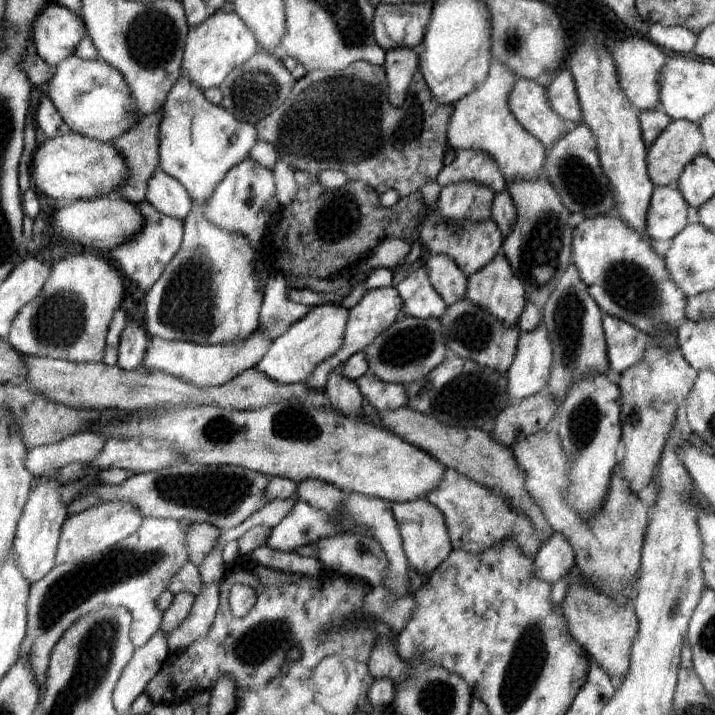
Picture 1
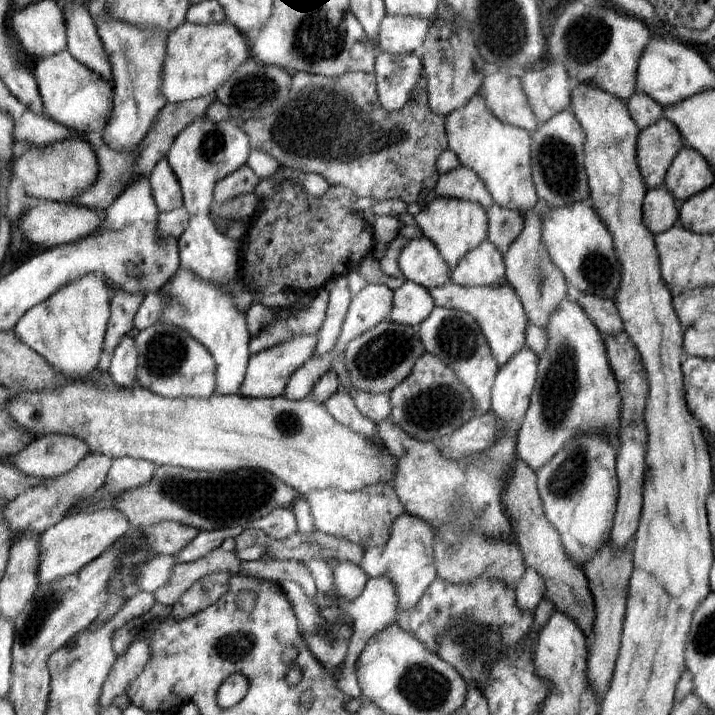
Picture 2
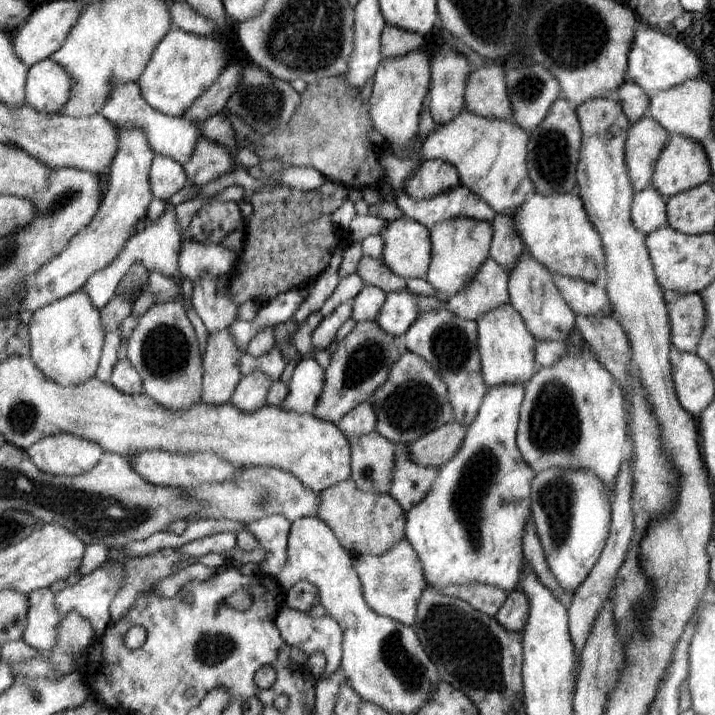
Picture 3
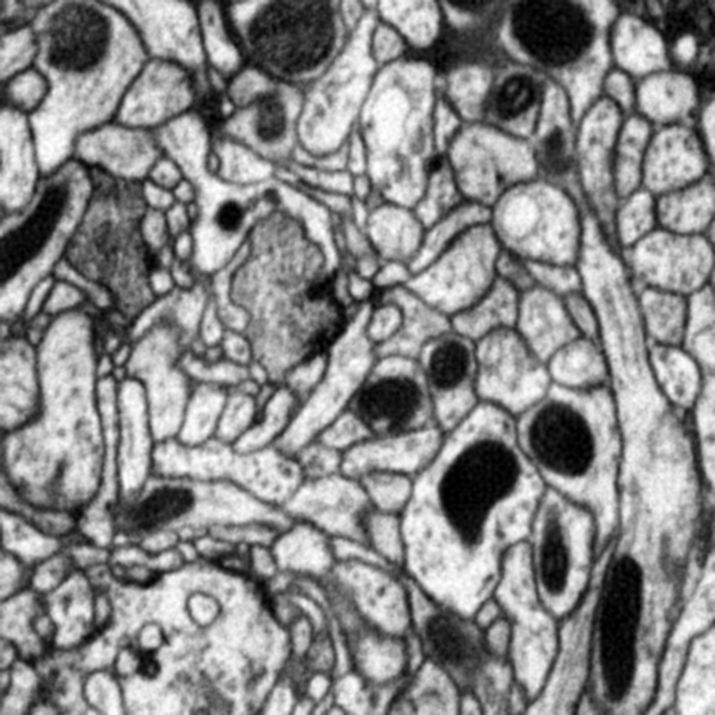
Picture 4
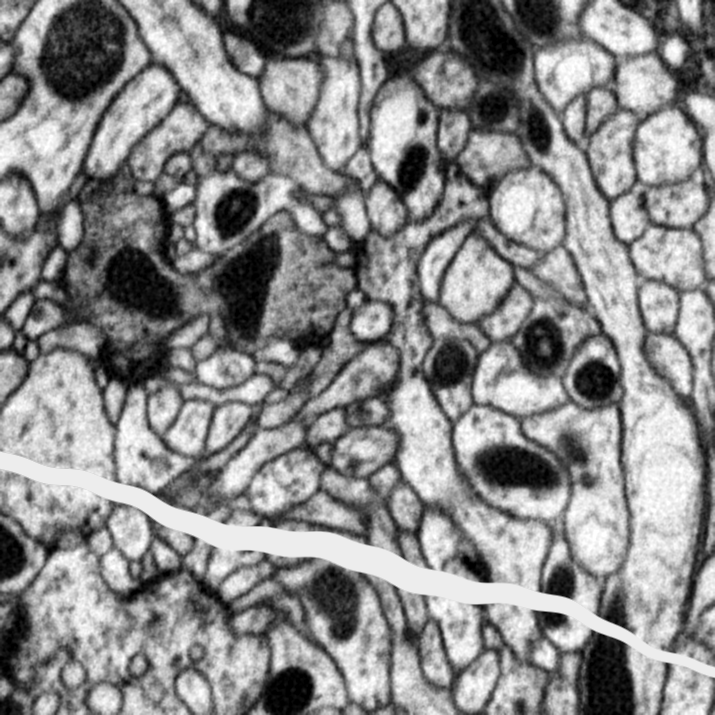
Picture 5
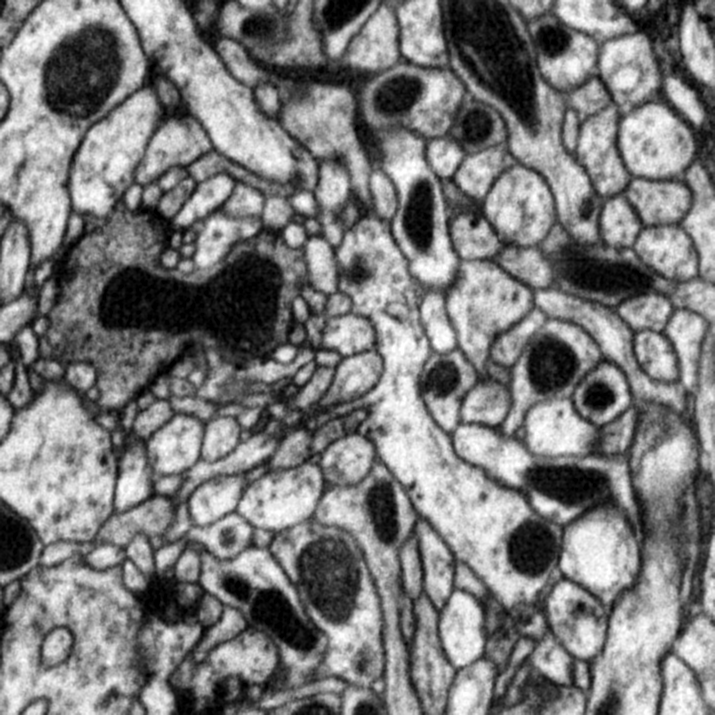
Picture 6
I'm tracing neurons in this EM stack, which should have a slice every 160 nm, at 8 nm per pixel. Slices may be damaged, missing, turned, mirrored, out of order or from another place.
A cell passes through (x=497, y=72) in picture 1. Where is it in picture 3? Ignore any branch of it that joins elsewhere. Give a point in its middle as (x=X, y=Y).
(x=491, y=156)

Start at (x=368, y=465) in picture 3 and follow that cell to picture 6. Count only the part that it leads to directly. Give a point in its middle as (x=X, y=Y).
(x=412, y=568)

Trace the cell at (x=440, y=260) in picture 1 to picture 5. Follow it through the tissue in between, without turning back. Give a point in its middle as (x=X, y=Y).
(x=387, y=213)

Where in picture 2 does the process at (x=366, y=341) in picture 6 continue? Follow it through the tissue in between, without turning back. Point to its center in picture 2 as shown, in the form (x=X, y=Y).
(x=413, y=303)

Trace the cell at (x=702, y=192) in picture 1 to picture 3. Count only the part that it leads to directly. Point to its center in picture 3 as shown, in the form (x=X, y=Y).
(x=684, y=164)

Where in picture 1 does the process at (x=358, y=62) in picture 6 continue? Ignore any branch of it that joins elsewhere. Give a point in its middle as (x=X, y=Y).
(x=397, y=25)

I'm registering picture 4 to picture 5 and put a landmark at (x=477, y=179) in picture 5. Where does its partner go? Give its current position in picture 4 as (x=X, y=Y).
(x=474, y=189)

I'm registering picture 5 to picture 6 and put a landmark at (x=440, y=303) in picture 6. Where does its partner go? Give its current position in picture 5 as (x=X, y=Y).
(x=444, y=292)

